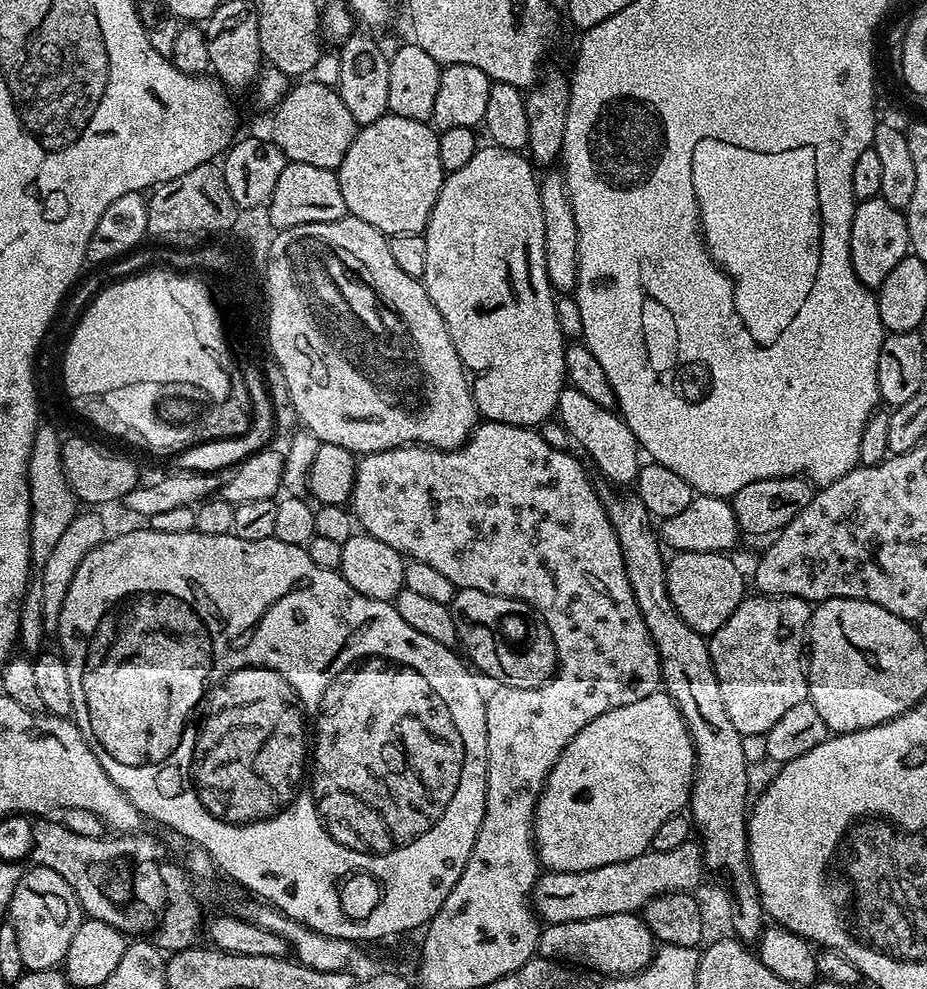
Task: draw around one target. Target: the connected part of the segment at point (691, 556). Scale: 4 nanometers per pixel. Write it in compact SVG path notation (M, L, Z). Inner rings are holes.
M678 552L666 564L666 590L670 594L670 602L674 602L674 610L694 629L701 634L716 632L730 614L746 599L744 592L744 576L740 568L731 560L731 555L722 552Z

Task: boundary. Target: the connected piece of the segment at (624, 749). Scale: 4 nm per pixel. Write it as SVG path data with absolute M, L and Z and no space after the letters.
M658 690L638 702L630 702L630 706L618 706L590 722L568 745L566 750L554 762L552 773L544 781L544 788L540 792L540 800L536 803L536 814L534 817L534 843L539 863L549 872L585 872L594 870L598 866L610 866L618 862L626 862L635 856L641 856L643 852L652 847L652 839L658 826L666 822L666 818L677 815L680 808L689 803L692 794L692 777L696 771L696 751L692 745L692 739L688 733L686 722L678 710L678 706L669 698L668 693Z

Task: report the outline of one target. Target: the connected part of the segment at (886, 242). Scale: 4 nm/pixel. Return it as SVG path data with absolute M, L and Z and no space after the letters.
M879 195L857 203L856 209L852 211L850 226L850 258L854 266L854 274L867 288L879 289L880 284L886 282L890 270L894 270L894 266L898 266L898 262L902 262L902 258L909 255L909 252L908 217L901 209L890 206L890 202L886 202Z

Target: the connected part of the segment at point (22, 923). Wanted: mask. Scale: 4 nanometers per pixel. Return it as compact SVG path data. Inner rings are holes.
M32 866L29 872L27 869L20 873L20 881L18 886L14 886L12 901L8 904L8 916L17 932L18 947L25 969L37 972L59 969L63 965L86 913L80 907L80 899L74 894L70 882L66 882L62 874L52 868Z

